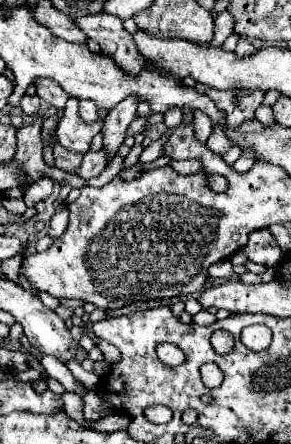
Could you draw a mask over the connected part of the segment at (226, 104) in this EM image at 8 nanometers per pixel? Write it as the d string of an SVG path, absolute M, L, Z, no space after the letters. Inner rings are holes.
M210 89L206 95L216 103L220 111L224 111L228 127L238 127L246 121L254 121L254 111L264 97L264 93L232 93L218 89Z

